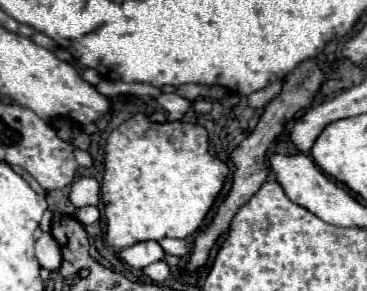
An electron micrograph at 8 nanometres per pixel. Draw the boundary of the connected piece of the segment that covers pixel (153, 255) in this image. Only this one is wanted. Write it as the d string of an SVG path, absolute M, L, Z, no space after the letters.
M141 241L121 251L121 259L137 269L143 269L155 261L161 261L163 257L165 257L165 251L157 241Z

